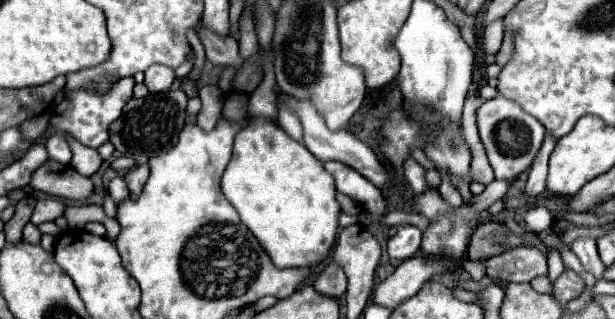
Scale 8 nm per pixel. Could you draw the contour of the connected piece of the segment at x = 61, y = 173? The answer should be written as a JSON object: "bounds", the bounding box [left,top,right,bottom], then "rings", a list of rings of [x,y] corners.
{"bounds":[30,160,94,200],"rings":[[[46,160],[46,164],[34,172],[30,186],[46,194],[70,200],[86,200],[94,192],[90,178],[78,174],[72,166],[64,166],[54,160]]]}

